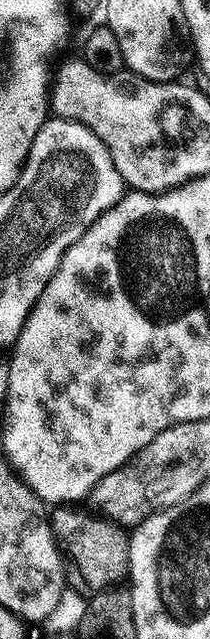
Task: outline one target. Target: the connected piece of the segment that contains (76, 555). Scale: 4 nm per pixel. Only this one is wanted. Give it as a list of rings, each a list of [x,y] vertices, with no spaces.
[[[58,504],[49,511],[48,517],[50,526],[54,529],[54,539],[58,541],[59,547],[64,555],[65,561],[68,563],[68,582],[75,590],[85,592],[87,595],[93,596],[100,590],[113,587],[121,576],[127,573],[128,563],[130,561],[130,544],[128,534],[123,527],[116,522],[111,522],[105,516],[99,516],[97,513],[89,514],[86,510],[78,510],[74,504]]]

